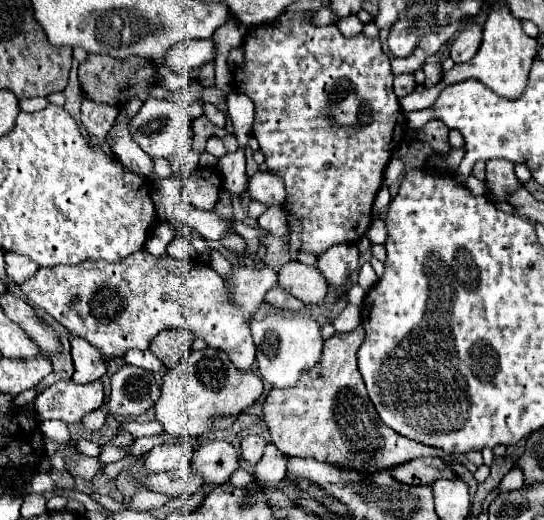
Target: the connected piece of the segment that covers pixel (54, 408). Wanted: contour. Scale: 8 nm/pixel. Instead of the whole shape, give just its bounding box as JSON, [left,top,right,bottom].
[34,380,104,422]

